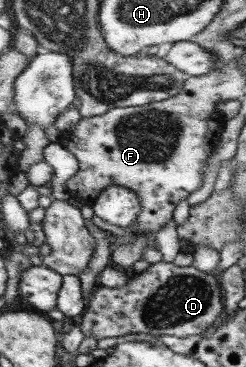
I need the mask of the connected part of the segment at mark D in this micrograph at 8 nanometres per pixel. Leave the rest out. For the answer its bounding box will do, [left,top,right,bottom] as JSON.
[83,262,226,341]

